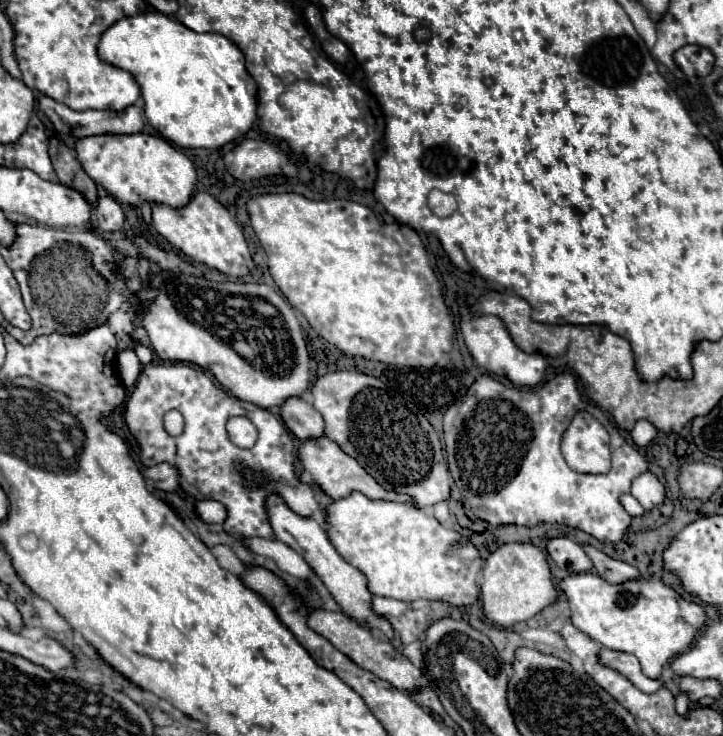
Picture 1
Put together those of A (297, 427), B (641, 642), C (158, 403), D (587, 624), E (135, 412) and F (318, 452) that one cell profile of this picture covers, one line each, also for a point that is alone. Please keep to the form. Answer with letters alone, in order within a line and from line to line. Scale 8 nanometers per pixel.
A
B D
C E
F

